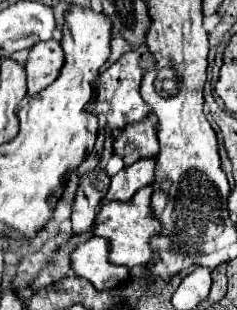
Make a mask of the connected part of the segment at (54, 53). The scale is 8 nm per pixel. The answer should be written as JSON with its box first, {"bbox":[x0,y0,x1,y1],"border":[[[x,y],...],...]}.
{"bbox":[26,40,64,94],"border":[[[48,40],[32,46],[26,62],[28,94],[38,94],[40,90],[44,90],[44,86],[56,80],[56,74],[60,72],[62,64],[64,64],[64,52],[60,50],[58,40]]]}

